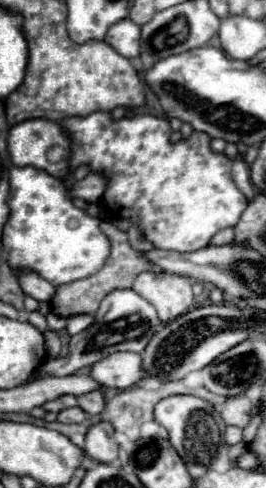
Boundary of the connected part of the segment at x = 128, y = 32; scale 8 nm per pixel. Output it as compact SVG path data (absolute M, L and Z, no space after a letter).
M121 19L105 35L105 43L127 59L139 57L139 39L141 39L141 27L135 25L131 19Z

